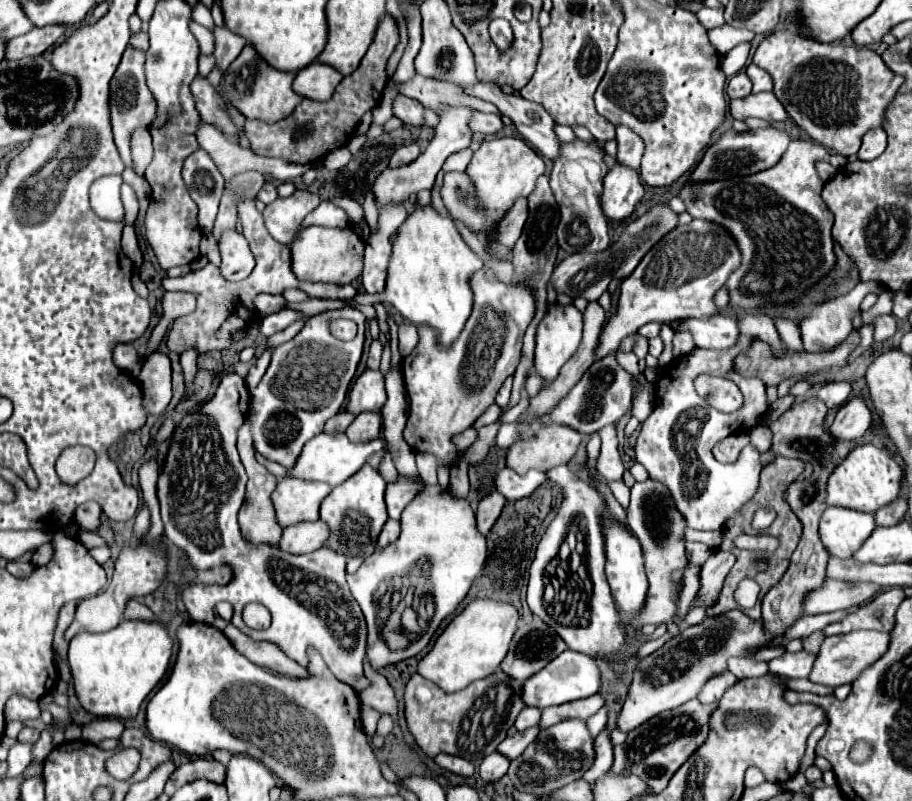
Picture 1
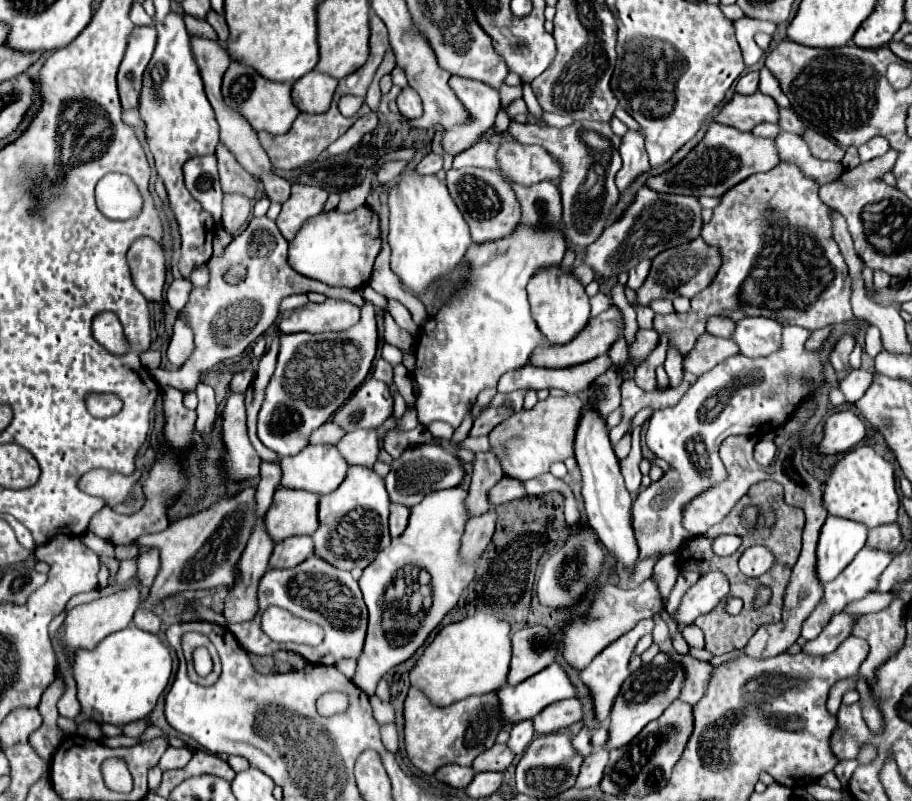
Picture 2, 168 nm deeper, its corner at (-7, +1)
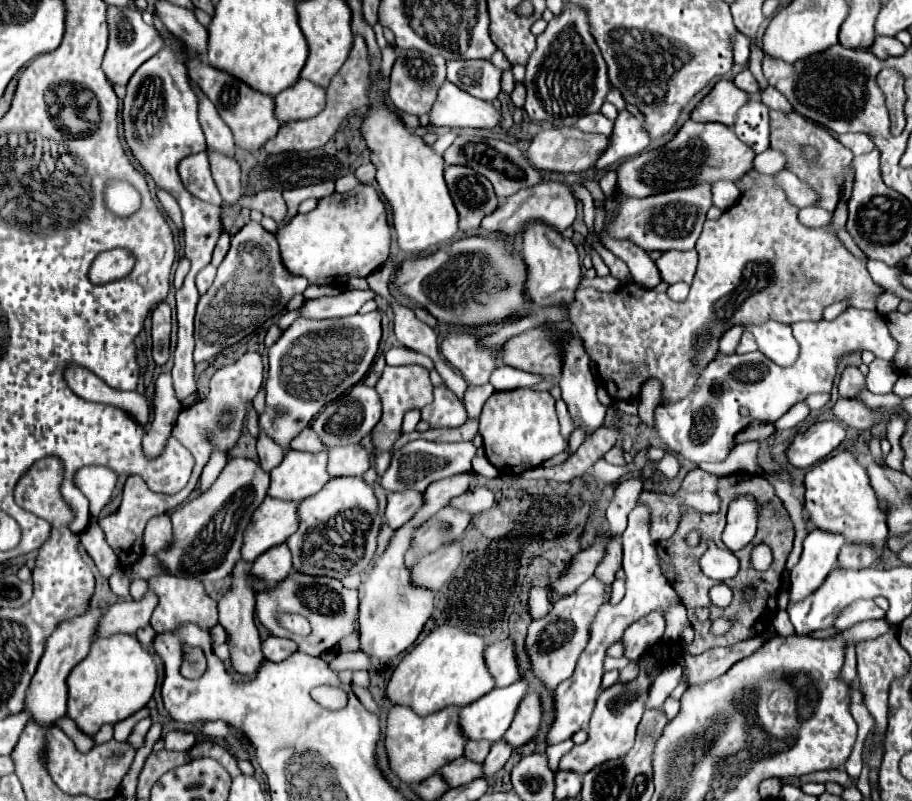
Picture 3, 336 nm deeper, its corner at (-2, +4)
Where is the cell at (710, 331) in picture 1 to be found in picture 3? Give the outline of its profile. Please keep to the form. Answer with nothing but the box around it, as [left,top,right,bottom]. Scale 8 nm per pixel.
[747,320,799,366]

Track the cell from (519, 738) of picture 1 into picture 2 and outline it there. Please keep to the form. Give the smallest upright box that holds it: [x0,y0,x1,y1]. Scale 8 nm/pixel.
[472,745,514,773]

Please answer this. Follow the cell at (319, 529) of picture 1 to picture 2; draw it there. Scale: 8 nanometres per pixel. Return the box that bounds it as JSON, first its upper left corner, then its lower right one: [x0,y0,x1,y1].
[270,535,312,569]

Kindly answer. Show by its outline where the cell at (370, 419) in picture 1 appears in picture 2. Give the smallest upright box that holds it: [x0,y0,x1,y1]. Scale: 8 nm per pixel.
[336,431,378,469]

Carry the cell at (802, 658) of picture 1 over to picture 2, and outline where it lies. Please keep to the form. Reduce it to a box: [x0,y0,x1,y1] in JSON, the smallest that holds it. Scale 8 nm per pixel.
[802,613,860,657]

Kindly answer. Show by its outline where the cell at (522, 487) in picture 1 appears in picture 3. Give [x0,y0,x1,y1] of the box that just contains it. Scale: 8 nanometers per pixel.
[451,486,495,514]

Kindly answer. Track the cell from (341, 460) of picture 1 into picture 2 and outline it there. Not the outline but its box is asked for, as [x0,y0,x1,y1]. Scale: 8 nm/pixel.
[282,445,348,495]

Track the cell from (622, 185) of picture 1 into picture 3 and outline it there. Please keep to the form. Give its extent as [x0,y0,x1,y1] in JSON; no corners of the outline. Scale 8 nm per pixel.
[597,110,649,170]

